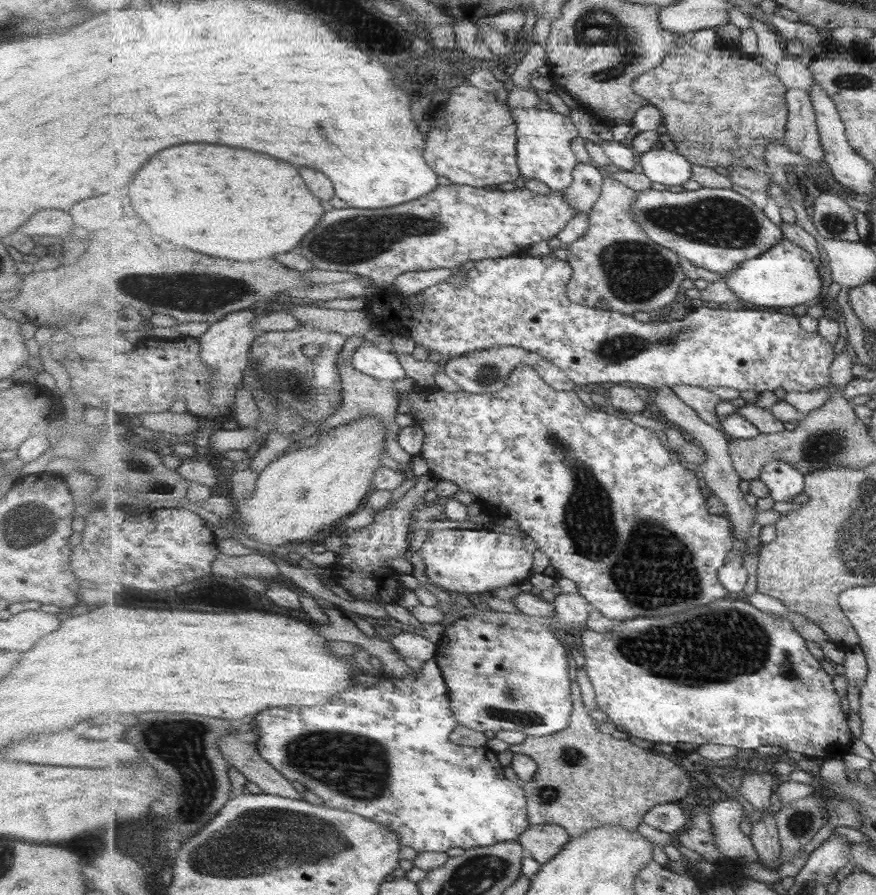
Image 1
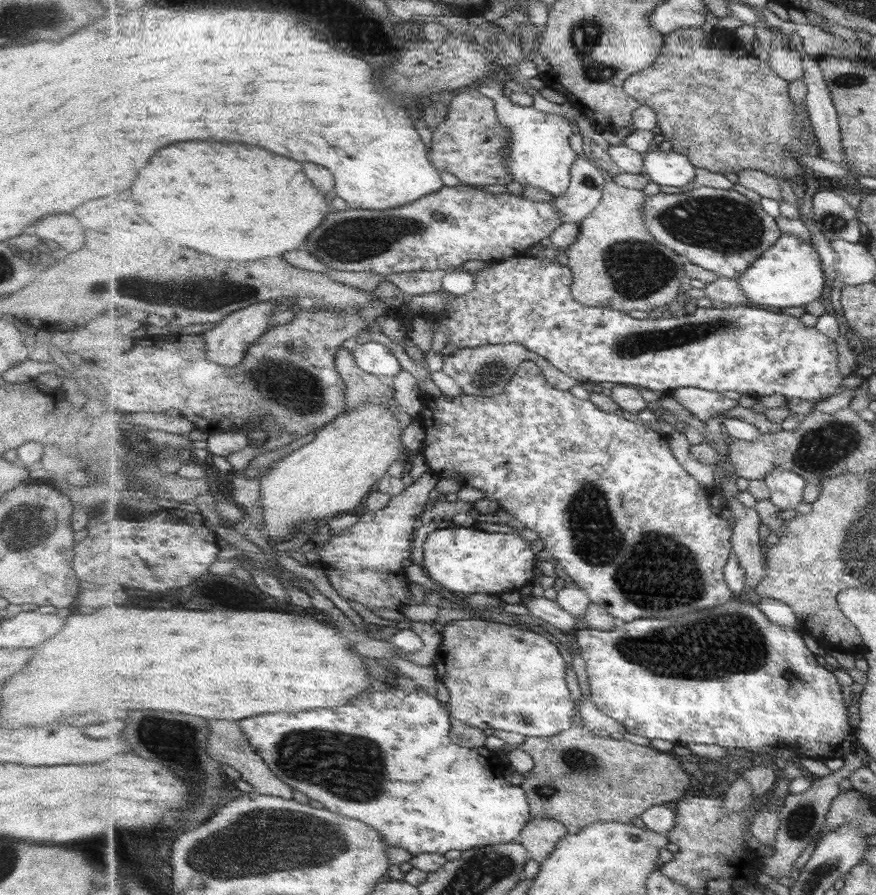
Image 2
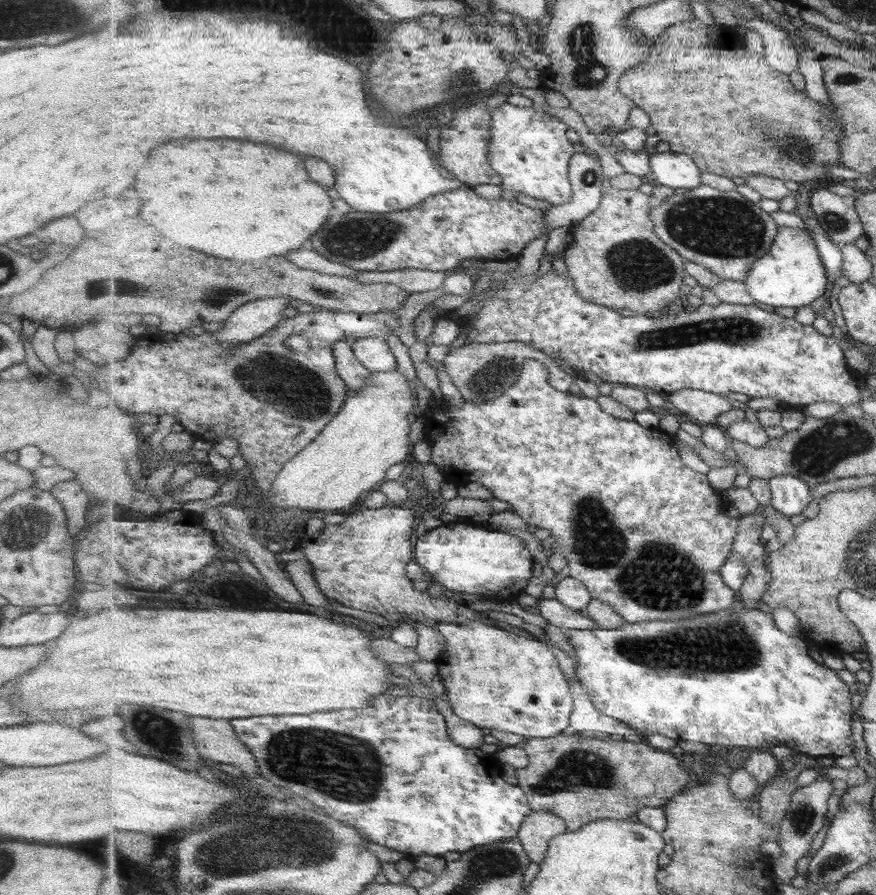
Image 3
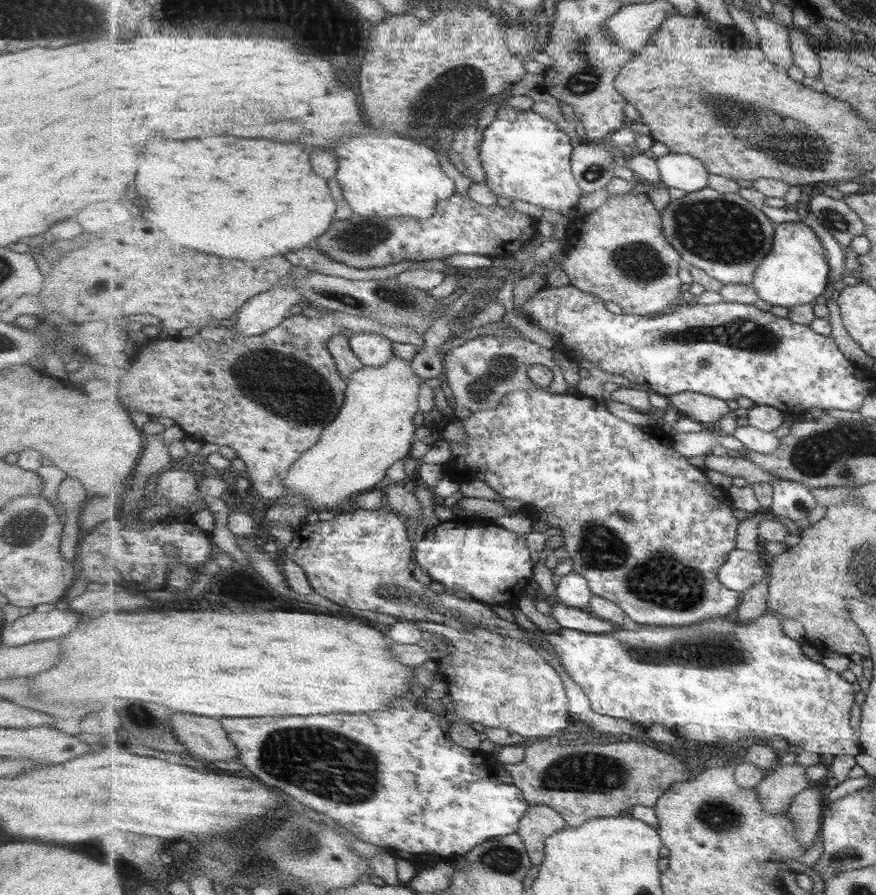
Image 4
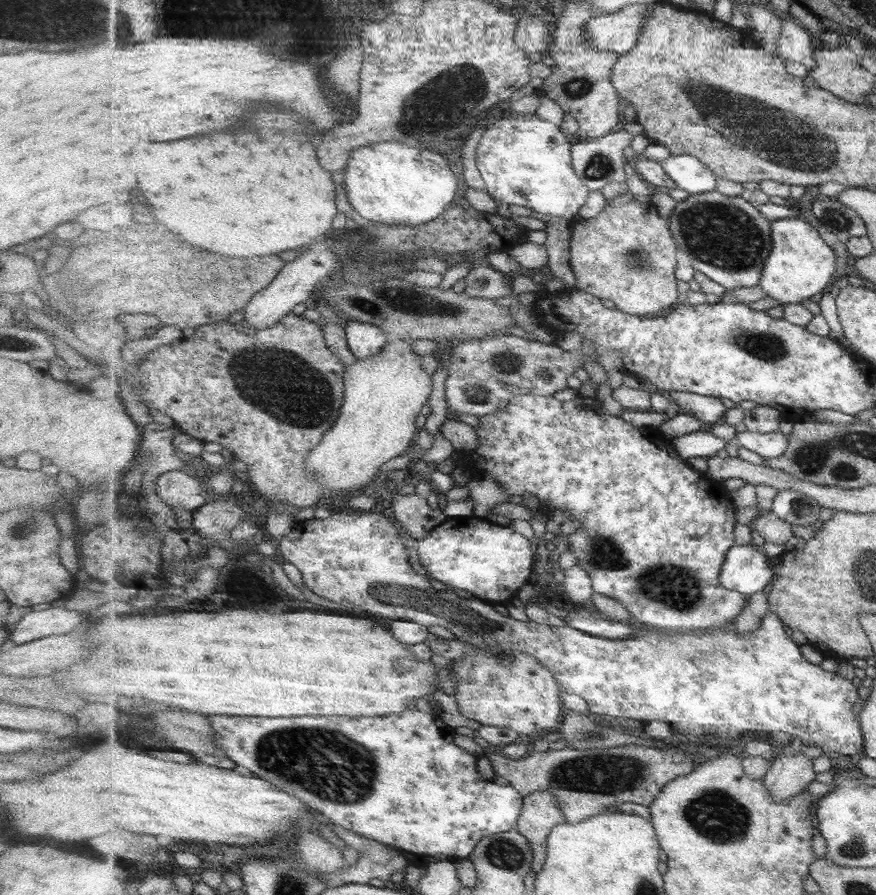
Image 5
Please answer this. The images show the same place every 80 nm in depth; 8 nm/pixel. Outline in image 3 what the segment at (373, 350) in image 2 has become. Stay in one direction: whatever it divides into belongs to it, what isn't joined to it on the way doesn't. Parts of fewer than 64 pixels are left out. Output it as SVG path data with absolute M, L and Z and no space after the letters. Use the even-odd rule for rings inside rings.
M358 337L352 340L352 349L359 362L371 372L387 372L396 369L397 360L384 337Z

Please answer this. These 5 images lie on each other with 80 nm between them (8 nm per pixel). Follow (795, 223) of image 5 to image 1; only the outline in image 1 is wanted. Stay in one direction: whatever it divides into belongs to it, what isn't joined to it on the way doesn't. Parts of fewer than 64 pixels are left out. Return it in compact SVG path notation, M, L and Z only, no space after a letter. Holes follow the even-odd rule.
M784 239L758 258L745 260L737 270L723 274L729 286L746 302L757 306L779 306L795 308L801 304L810 305L820 298L823 292L823 279L813 256L801 246Z

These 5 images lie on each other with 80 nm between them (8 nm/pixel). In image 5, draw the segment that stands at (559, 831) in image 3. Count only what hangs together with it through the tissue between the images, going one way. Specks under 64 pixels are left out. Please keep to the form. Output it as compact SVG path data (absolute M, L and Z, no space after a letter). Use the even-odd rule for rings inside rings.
M535 791L534 794L524 797L517 830L530 840L535 855L532 864L535 874L543 871L546 863L551 831L567 821L560 802L549 791Z

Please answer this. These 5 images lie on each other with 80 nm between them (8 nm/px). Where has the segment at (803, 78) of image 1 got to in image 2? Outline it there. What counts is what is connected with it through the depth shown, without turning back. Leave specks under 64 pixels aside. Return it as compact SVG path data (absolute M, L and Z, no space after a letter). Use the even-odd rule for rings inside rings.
M772 29L772 49L769 58L770 67L775 72L779 73L779 76L785 78L789 82L793 82L795 79L804 78L804 59L803 52L791 50L786 35L781 33L777 29Z

